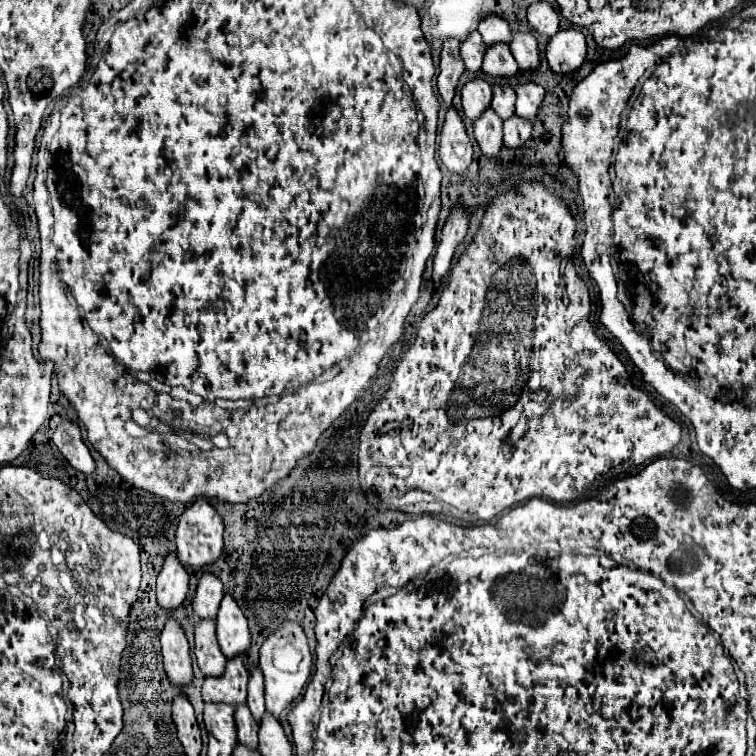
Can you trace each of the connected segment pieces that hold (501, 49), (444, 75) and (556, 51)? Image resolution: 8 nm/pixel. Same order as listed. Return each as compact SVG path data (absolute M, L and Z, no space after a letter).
M494 43L484 53L482 71L492 77L514 77L518 73L518 65L504 43Z
M446 39L440 53L440 73L436 77L438 93L444 99L446 105L452 105L454 89L464 73L462 57L460 57L460 41L458 39Z
M576 29L558 31L546 43L546 59L552 71L556 73L572 73L584 63L586 57L586 41L584 33Z

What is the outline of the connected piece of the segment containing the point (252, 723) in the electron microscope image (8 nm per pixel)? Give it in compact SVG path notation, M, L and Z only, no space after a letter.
M238 705L234 709L234 723L238 729L238 741L250 745L252 749L258 747L258 723L252 717L248 705Z

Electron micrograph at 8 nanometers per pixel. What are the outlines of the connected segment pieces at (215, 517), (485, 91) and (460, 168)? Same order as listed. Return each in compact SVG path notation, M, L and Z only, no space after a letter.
M196 499L178 519L176 551L186 567L200 569L222 555L222 517L206 501Z
M470 79L468 83L462 85L462 109L470 121L478 117L484 109L490 107L490 83L486 79Z
M448 107L446 111L444 125L440 131L438 153L442 165L456 175L464 175L472 163L472 143L466 133L464 119L456 107Z

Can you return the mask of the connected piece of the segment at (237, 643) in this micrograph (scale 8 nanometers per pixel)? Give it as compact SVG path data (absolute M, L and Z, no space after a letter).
M224 593L216 621L218 621L216 635L218 635L218 643L222 647L222 653L226 657L244 655L250 647L248 621L246 621L244 613L240 611L238 603L232 599L232 595Z

